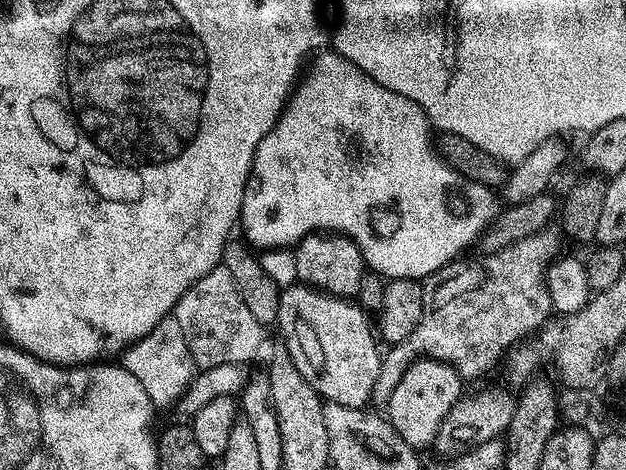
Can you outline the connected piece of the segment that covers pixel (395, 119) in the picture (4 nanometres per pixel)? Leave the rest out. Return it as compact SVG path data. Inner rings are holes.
M325 51L315 60L317 61L310 64L305 78L298 84L291 100L287 102L283 113L277 119L277 123L269 131L269 135L265 135L261 143L257 143L257 151L253 155L253 163L249 171L249 179L245 183L245 195L239 212L239 225L244 233L242 236L252 246L261 245L263 249L275 249L294 246L302 237L307 237L316 231L341 233L353 243L357 243L363 256L364 266L384 279L397 277L426 279L438 271L442 265L448 265L450 261L466 254L463 252L474 241L476 244L482 238L487 227L501 212L501 205L495 202L496 190L482 185L480 181L468 181L443 160L433 137L431 141L433 126L427 120L427 113L420 105L413 103L413 99L405 99L405 95L397 95L397 91L389 91L389 87L381 87L381 83L369 79L365 71L349 63L349 59L345 59L340 53Z

